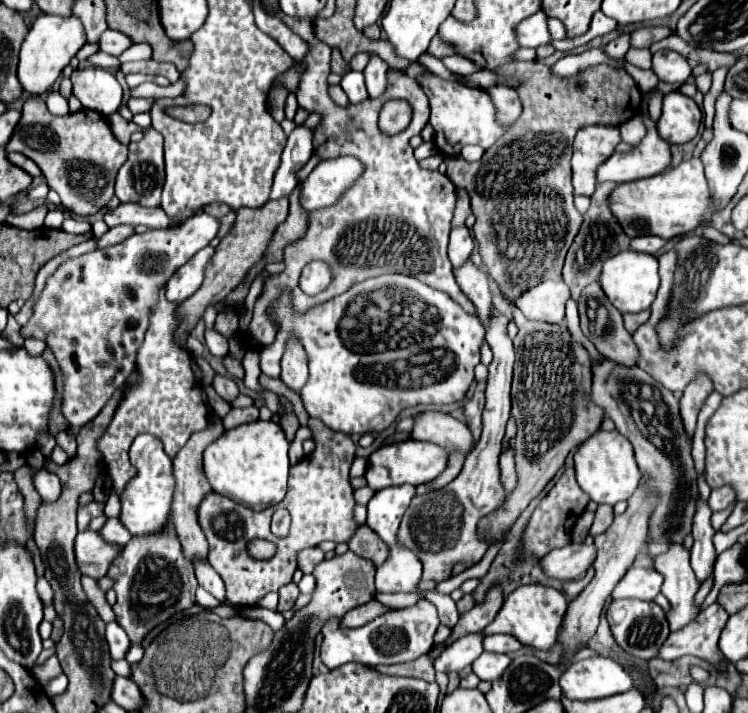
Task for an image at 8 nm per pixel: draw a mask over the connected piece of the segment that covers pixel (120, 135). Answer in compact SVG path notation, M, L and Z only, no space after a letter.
M117 112L113 116L107 116L109 118L109 124L111 124L111 130L113 130L113 136L121 142L121 144L129 144L129 136L137 130L141 130L135 122L129 122L125 118L121 118Z

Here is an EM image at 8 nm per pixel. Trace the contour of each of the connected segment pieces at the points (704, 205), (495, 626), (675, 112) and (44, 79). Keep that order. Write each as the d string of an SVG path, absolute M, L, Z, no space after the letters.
M689 158L677 168L669 168L661 174L619 184L617 190L611 194L611 210L631 238L655 234L659 238L671 240L675 236L693 232L697 226L713 216L711 204L711 190L703 174L701 158Z
M541 584L519 586L515 592L511 592L505 598L503 608L499 610L499 614L495 616L495 620L481 634L483 636L511 634L523 646L531 646L531 648L537 648L537 650L551 650L559 640L559 630L561 630L561 622L565 618L567 606L569 606L569 602L567 602L565 594L555 590L555 588L541 586Z
M673 90L663 98L663 114L657 122L659 136L669 144L685 144L695 138L701 124L701 110L693 98Z
M41 14L23 46L21 46L21 60L19 60L19 80L25 88L25 92L29 94L43 94L47 92L53 82L59 78L61 70L71 62L71 58L81 50L81 46L85 44L85 28L83 22L79 22L79 18L75 18L75 14L63 18L63 16L53 16L53 14Z

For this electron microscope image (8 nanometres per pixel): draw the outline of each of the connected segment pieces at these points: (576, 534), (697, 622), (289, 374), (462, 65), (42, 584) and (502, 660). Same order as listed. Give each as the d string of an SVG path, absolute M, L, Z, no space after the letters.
M583 512L581 518L575 522L575 526L571 530L571 540L573 542L583 542L587 538L587 534L589 534L591 524L593 524L593 514L591 512Z
M715 602L701 610L701 614L683 630L671 632L667 642L661 646L657 658L677 660L685 654L699 656L711 664L717 664L719 658L719 634L727 624L727 612Z
M291 340L287 344L287 350L285 350L285 356L281 360L281 378L283 382L293 388L293 390L301 390L303 382L307 382L307 356L305 356L305 350L299 346L299 342Z
M455 54L453 56L445 56L441 62L445 64L445 68L449 68L457 76L469 76L471 72L477 70L469 60L465 60L461 56L455 56Z
M43 576L37 579L36 588L40 598L43 598L43 604L49 606L53 602L53 590L49 586L49 582Z
M483 652L475 662L473 662L473 672L481 680L495 682L503 676L505 668L511 664L511 658L507 654L493 654L493 652Z

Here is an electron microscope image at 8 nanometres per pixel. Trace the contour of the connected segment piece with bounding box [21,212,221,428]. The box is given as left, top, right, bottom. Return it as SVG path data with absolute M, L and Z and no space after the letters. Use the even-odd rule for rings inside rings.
M199 212L187 218L177 228L147 230L145 234L133 234L131 238L115 246L93 250L79 258L71 258L63 262L47 280L47 286L33 308L33 316L29 324L21 328L21 334L39 338L53 350L65 374L63 414L73 428L81 428L83 424L91 422L113 396L113 392L127 382L127 378L135 370L135 354L137 348L143 344L143 336L149 322L149 310L155 304L157 288L165 280L169 280L179 266L183 266L191 256L195 256L197 250L207 246L217 236L219 228L219 218L207 212Z

